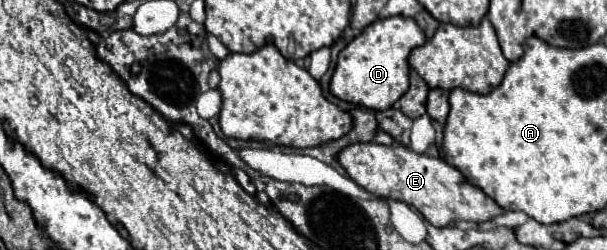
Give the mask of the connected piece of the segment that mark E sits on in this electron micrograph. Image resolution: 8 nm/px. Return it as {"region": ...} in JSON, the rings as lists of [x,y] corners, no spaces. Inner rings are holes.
{"region":[[[353,143],[339,151],[337,161],[347,171],[347,175],[365,191],[373,193],[379,199],[393,199],[413,205],[435,227],[445,227],[453,221],[481,223],[503,213],[503,209],[493,199],[489,199],[479,187],[471,185],[459,169],[445,163],[443,159],[415,153],[413,149],[403,147],[399,143]]]}

